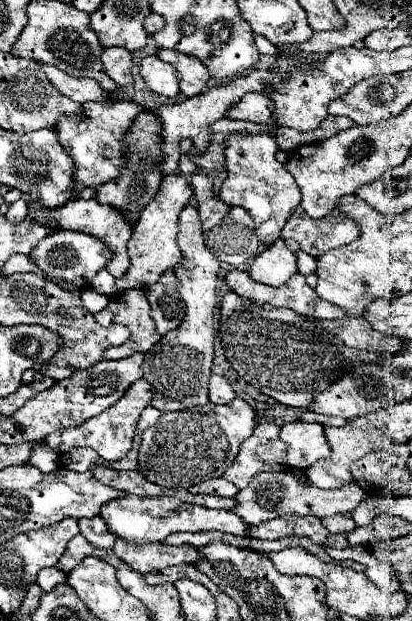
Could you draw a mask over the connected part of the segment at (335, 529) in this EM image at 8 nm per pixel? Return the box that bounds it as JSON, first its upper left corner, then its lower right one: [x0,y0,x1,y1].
[322,513,356,535]

